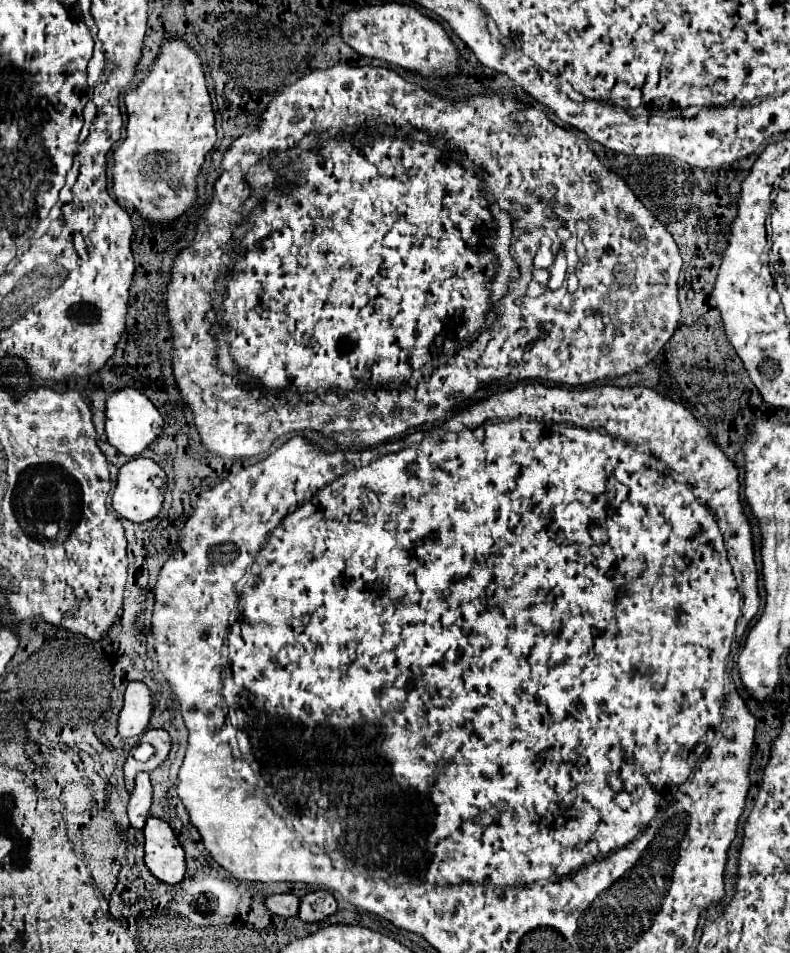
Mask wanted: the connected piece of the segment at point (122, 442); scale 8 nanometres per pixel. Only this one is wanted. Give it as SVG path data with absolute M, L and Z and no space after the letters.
M122 387L108 395L106 399L106 439L110 445L114 445L122 455L136 457L140 455L162 431L162 417L158 409L152 405L152 401L140 393L134 387Z

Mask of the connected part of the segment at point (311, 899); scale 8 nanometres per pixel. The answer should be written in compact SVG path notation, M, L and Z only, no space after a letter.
M318 889L318 891L310 891L300 899L300 909L298 909L298 917L302 921L322 921L324 917L332 915L338 909L336 899L332 897L332 893Z

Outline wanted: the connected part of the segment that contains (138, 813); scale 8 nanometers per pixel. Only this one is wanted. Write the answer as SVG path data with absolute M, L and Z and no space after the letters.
M138 773L136 787L130 793L130 803L128 803L128 819L134 829L144 827L144 821L150 809L150 801L152 801L152 785L148 779L148 773Z

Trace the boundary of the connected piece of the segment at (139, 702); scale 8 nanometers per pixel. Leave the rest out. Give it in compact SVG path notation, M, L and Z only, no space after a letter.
M130 681L124 693L124 707L118 715L118 733L122 737L138 737L150 721L150 689L140 681Z

